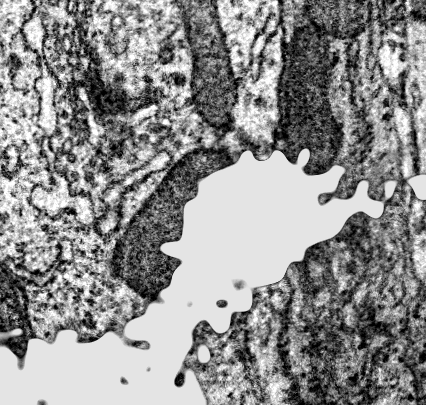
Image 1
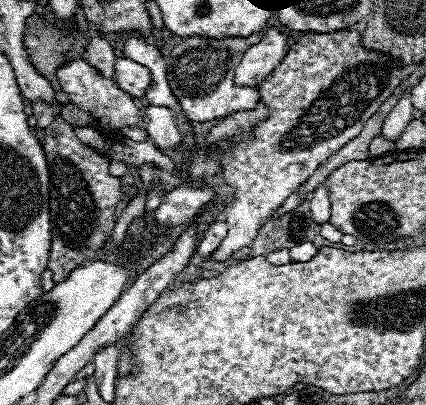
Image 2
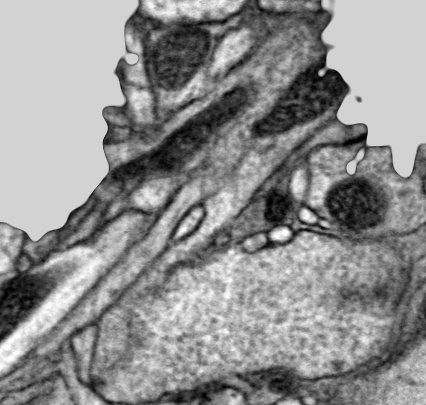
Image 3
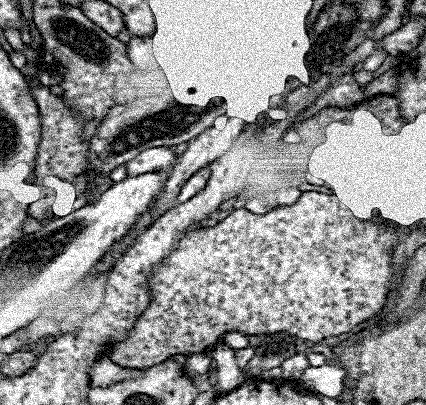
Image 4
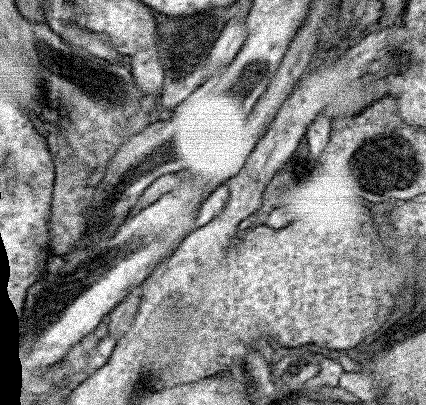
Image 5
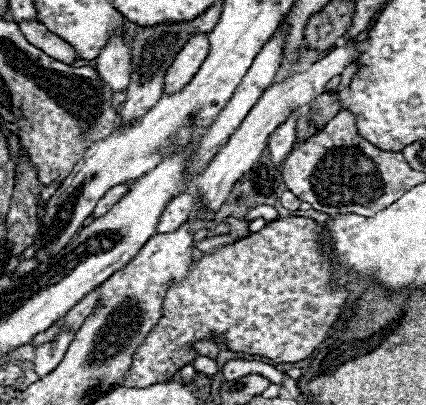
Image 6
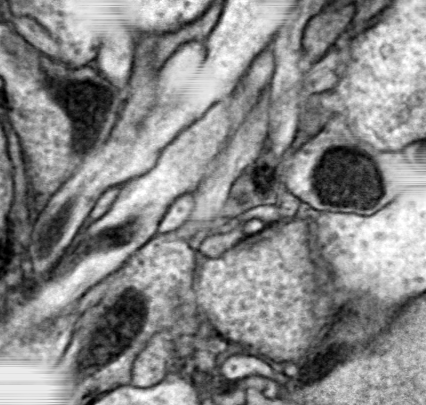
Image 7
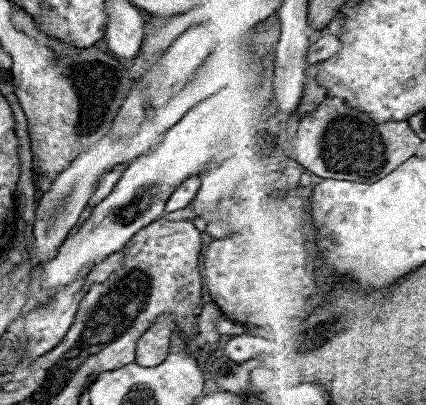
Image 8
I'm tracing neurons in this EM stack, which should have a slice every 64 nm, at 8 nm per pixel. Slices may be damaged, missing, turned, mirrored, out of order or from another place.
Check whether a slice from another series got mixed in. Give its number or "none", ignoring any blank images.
1

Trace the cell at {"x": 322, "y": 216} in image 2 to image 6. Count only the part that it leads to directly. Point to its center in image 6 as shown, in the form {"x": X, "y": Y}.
{"x": 281, "y": 142}

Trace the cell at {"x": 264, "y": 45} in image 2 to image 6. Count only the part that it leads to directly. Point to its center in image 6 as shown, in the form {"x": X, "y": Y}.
{"x": 188, "y": 62}

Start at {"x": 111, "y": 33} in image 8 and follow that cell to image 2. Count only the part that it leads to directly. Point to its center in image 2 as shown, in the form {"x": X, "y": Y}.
{"x": 160, "y": 122}

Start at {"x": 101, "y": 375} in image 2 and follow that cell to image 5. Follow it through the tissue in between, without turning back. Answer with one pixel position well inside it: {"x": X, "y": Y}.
{"x": 120, "y": 320}

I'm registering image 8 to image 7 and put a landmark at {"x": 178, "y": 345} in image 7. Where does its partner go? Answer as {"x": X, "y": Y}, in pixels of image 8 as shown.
{"x": 182, "y": 325}

